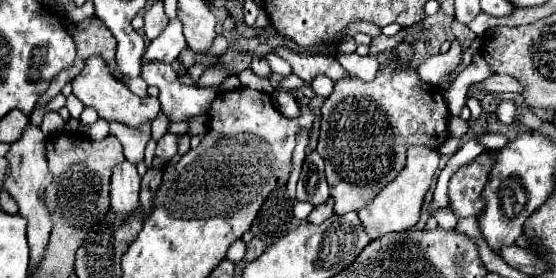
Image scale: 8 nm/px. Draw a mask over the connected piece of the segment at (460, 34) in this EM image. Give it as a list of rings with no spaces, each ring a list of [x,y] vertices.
[[[453,21],[451,29],[453,29],[453,35],[455,35],[455,39],[461,43],[461,47],[463,47],[463,49],[469,49],[469,47],[471,47],[471,43],[475,41],[475,35],[469,31],[469,27],[465,27],[465,25],[459,25],[457,21]]]

